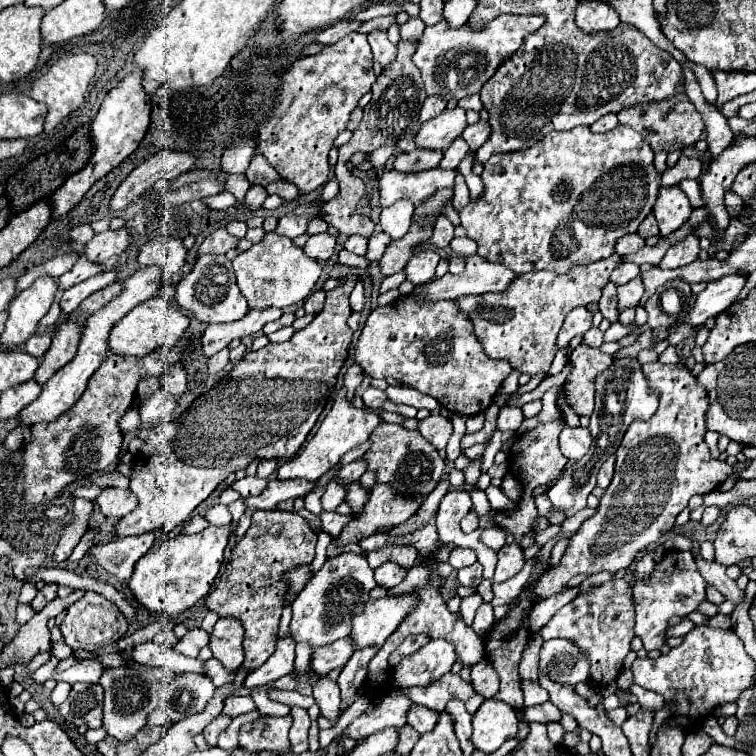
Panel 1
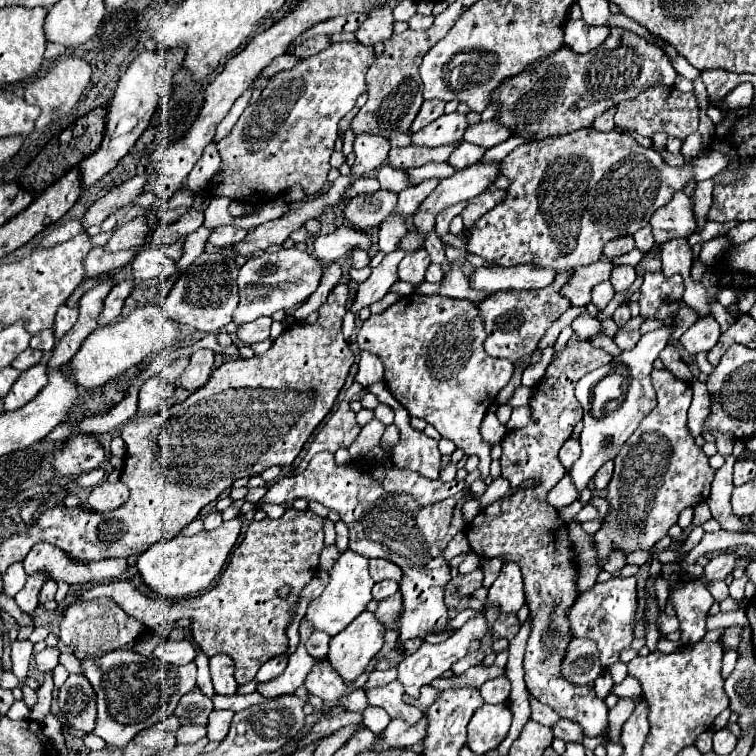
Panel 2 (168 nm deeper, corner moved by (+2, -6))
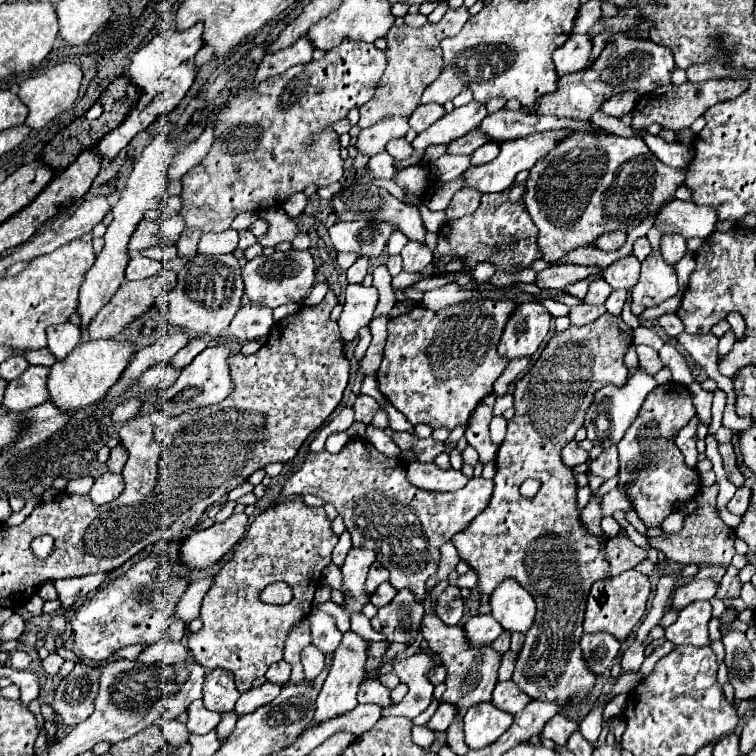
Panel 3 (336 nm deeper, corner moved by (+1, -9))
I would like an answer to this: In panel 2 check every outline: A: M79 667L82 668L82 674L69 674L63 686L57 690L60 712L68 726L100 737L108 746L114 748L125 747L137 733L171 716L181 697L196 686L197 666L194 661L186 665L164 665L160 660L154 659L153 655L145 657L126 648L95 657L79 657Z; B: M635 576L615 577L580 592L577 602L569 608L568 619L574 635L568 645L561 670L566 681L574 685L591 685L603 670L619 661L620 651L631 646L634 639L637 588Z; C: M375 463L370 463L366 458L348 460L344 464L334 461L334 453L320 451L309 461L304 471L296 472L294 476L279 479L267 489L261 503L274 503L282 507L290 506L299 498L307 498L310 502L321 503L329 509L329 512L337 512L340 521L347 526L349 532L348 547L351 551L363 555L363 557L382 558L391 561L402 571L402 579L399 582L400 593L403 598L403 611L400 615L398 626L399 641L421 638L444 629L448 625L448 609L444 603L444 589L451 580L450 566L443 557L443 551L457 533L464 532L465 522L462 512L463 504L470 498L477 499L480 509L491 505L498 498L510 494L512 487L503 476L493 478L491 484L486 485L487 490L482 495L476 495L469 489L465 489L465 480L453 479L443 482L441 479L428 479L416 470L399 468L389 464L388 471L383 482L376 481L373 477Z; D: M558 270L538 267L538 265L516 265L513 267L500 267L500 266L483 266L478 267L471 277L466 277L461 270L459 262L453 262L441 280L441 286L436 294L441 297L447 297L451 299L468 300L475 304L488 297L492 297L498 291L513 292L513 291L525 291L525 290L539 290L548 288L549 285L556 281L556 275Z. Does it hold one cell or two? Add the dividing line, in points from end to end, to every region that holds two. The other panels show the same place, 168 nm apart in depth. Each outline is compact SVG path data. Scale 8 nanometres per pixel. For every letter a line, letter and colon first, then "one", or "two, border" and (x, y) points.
A: two, border (83, 673), (92, 687), (95, 696), (96, 715), (90, 733)
B: two, border (574, 637), (588, 637), (596, 642), (600, 664), (604, 669)
C: two, border (382, 482), (381, 485), (389, 492), (408, 493), (420, 505), (442, 500), (464, 488)
D: two, border (470, 277), (470, 284), (474, 288), (484, 289), (492, 293)

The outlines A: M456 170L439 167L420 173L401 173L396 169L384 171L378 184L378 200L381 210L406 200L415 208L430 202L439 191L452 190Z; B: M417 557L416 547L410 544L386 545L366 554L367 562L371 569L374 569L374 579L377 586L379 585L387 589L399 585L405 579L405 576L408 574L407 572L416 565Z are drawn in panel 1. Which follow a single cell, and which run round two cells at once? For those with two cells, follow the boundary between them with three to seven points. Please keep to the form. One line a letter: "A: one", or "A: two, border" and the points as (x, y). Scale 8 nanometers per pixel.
A: one
B: two, border (374, 569), (382, 562), (390, 560), (395, 561), (407, 571)

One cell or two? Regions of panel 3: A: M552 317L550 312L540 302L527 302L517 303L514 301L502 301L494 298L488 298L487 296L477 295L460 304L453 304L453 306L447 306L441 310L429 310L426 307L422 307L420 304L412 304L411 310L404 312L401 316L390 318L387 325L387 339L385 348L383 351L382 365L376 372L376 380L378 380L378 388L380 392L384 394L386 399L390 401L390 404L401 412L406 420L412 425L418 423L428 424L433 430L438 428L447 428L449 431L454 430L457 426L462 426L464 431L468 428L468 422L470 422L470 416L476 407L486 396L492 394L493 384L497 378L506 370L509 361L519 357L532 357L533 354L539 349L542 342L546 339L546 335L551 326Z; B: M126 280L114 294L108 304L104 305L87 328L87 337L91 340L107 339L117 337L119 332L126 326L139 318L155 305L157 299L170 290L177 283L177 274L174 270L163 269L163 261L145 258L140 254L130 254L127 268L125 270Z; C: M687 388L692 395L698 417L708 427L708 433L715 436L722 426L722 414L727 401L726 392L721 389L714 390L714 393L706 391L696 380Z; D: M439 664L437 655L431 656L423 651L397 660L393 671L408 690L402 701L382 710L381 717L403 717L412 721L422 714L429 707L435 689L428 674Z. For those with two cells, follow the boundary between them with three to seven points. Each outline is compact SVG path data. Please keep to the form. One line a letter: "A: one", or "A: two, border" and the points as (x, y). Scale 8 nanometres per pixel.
A: two, border (517, 303), (505, 321), (496, 344), (496, 350), (509, 360)
B: two, border (162, 268), (153, 276), (144, 279), (126, 280)
C: two, border (713, 393), (710, 413), (711, 421), (708, 427)
D: one

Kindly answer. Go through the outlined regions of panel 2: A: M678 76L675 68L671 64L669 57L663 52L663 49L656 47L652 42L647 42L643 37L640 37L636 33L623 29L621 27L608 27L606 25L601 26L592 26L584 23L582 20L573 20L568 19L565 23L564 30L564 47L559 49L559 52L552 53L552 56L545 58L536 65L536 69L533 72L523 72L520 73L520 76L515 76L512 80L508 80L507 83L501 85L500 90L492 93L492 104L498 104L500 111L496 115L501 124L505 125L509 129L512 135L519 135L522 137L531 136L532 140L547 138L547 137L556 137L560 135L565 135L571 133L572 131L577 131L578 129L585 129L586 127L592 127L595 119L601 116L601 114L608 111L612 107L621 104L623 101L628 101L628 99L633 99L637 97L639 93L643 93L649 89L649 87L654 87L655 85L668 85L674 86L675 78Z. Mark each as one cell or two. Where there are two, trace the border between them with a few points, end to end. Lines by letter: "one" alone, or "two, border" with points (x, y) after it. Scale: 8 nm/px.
A: two, border (610, 28), (608, 35), (598, 47), (582, 55), (564, 47)

